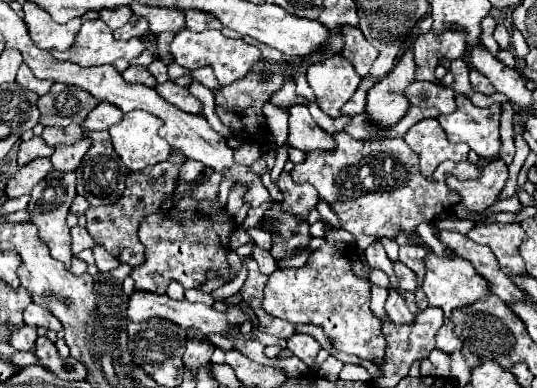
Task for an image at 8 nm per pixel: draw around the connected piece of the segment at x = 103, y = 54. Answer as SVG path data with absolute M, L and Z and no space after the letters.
M102 18L86 20L76 36L76 44L70 50L50 50L50 54L58 60L70 60L80 66L98 66L112 64L118 58L132 60L142 54L146 46L142 40L114 40L112 30Z

